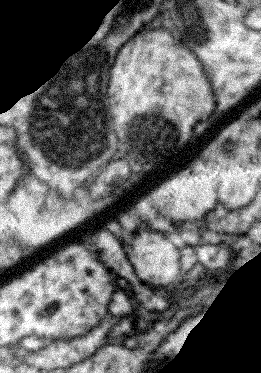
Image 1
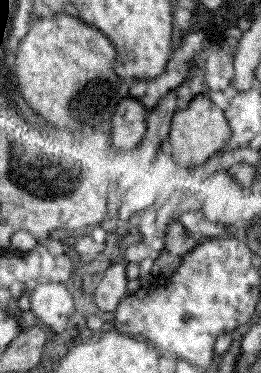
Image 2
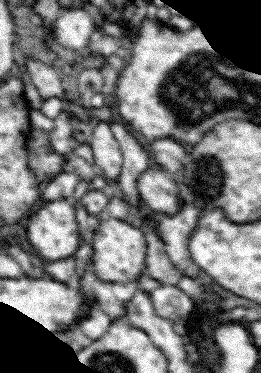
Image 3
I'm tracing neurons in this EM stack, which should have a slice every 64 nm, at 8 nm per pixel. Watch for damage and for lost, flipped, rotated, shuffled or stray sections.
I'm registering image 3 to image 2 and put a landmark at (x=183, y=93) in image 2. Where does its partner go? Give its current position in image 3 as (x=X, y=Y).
(x=164, y=261)

